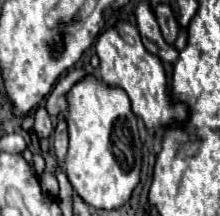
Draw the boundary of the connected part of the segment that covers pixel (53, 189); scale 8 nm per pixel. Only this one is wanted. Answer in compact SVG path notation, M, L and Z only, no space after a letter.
M41 173L39 181L41 181L41 187L43 187L45 193L49 193L49 195L57 195L59 193L59 185L57 185L57 179L55 179L53 173Z

